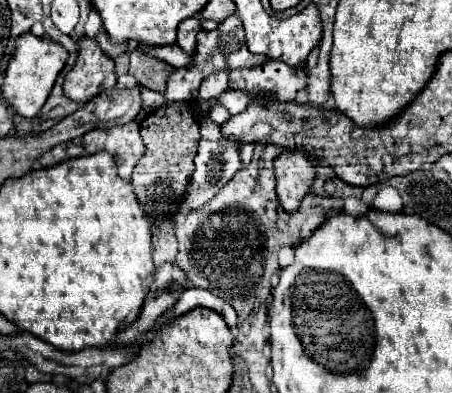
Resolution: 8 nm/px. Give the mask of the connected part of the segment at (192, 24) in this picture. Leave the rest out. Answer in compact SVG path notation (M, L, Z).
M191 18L191 20L185 20L181 26L179 26L179 32L177 32L177 46L181 46L183 50L193 50L195 48L195 36L199 32L199 20L197 18Z

